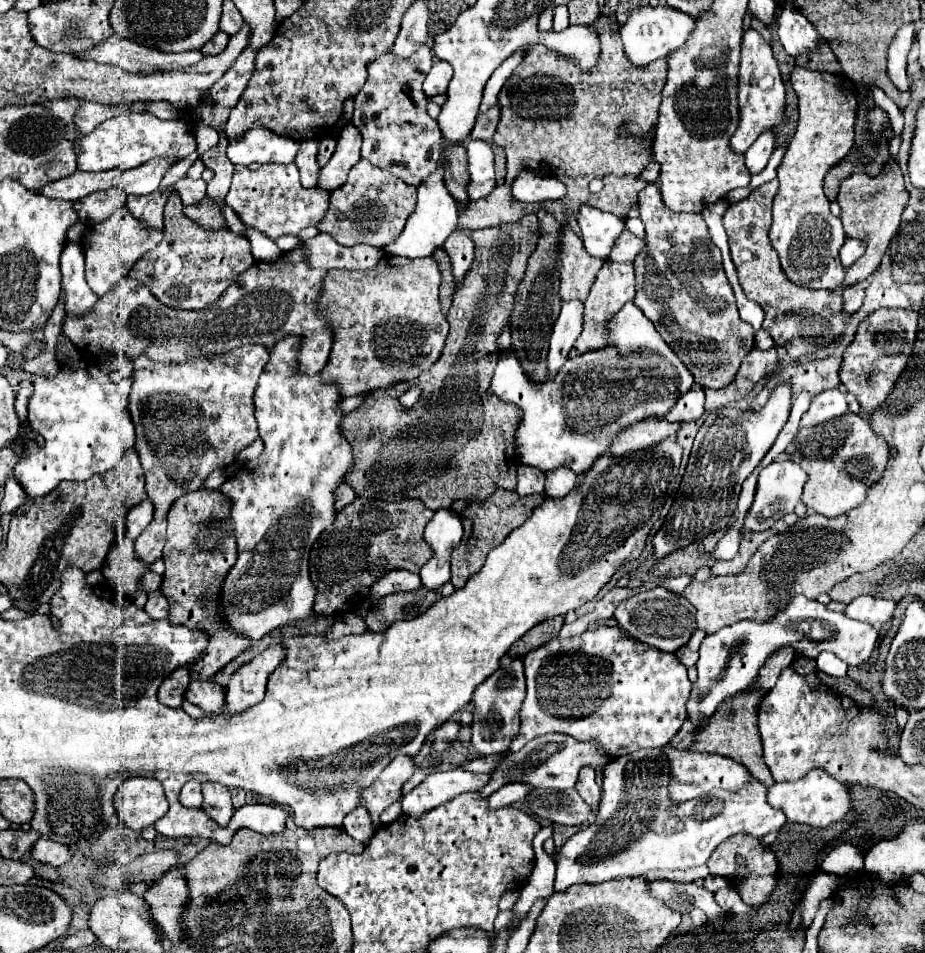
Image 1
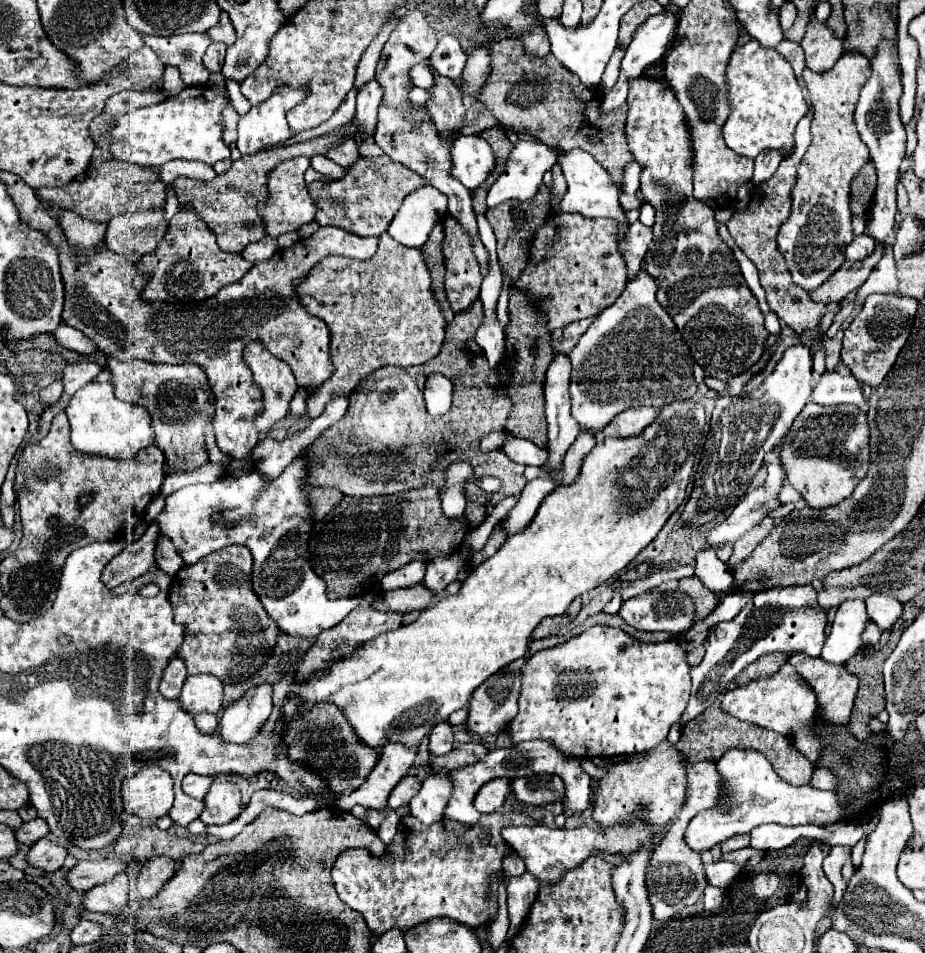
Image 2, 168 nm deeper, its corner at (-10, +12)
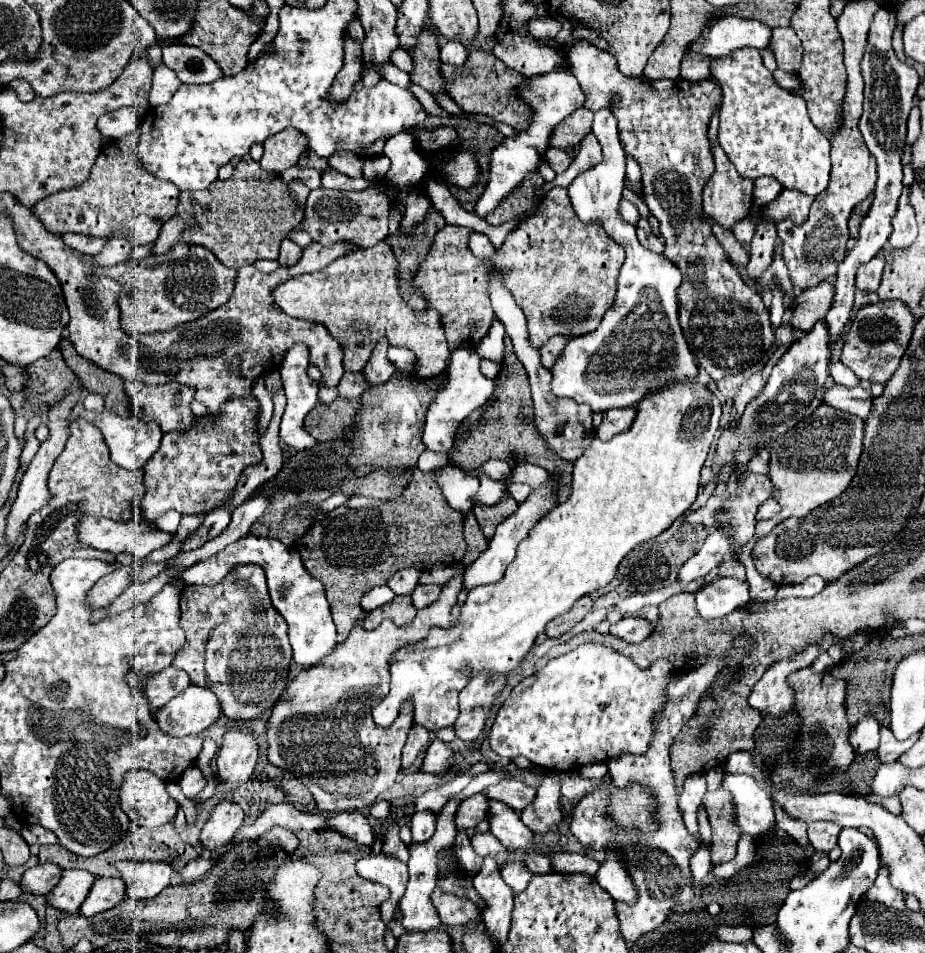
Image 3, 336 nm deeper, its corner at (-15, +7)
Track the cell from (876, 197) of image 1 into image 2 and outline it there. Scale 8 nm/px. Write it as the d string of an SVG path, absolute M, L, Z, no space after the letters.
M877 242L875 252L871 256L867 256L867 260L861 262L843 262L843 268L839 268L839 272L835 272L835 276L831 276L829 280L823 282L823 286L811 290L811 298L815 298L815 302L839 302L841 298L845 298L847 294L855 292L871 274L871 270L877 266L877 262L881 260L881 256L885 254L887 244Z

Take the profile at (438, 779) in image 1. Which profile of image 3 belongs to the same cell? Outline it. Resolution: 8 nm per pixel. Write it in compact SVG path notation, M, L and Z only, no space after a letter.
M432 811L416 813L410 821L410 829L412 829L412 843L426 843L434 835L436 817L432 815Z

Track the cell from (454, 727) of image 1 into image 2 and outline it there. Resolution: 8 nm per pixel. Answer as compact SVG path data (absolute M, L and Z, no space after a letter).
M449 722L439 724L439 728L435 728L435 732L431 732L429 750L435 756L441 756L441 754L447 754L449 750L453 750L453 726Z

